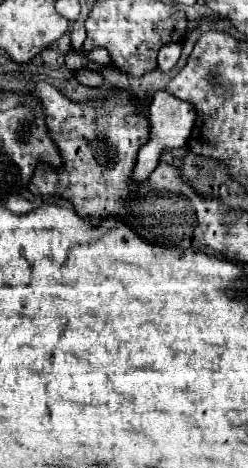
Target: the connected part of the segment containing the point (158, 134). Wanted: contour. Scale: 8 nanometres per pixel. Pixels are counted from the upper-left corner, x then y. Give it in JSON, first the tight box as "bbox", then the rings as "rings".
{"bbox":[131,90,195,186],"rings":[[[157,90],[153,94],[153,100],[149,104],[149,120],[151,120],[151,136],[149,136],[149,142],[145,146],[141,146],[139,150],[139,156],[137,156],[137,162],[133,166],[133,172],[131,172],[131,182],[135,186],[141,186],[145,178],[149,178],[149,174],[155,170],[155,166],[159,164],[159,156],[165,148],[179,148],[179,146],[187,146],[189,142],[189,136],[191,136],[191,130],[193,130],[193,124],[195,124],[195,110],[193,106],[189,106],[187,102],[175,98],[173,94],[169,94],[167,90]]]}

